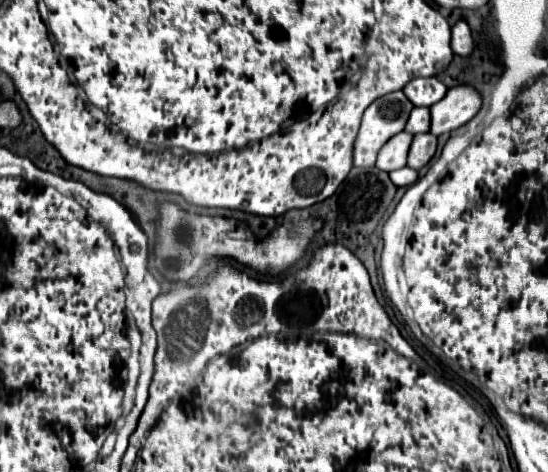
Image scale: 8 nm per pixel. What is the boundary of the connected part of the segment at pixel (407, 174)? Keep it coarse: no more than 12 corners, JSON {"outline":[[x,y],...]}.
{"outline":[[407,168],[391,172],[395,186],[417,182],[417,170]]}

